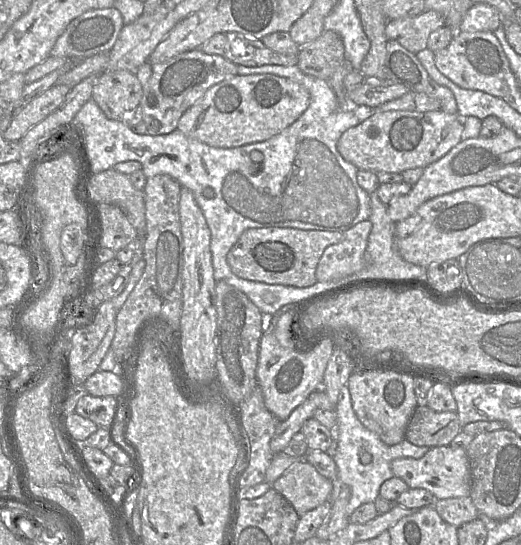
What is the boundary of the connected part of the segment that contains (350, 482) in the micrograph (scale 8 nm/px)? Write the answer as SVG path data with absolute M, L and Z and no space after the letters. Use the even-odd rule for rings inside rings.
M348 385L341 389L340 400L335 407L337 415L337 448L333 456L338 473L337 478L332 480L333 488L328 502L332 505L338 498L342 485L347 485L351 490L351 497L346 508L347 515L352 513L365 503L375 503L379 496L381 485L394 477L391 470L391 462L397 458L423 457L430 448L426 446L416 446L404 439L400 443L389 446L386 445L377 434L367 429L356 416L353 407ZM368 452L372 456L372 461L368 465L363 465L360 461L360 453Z

